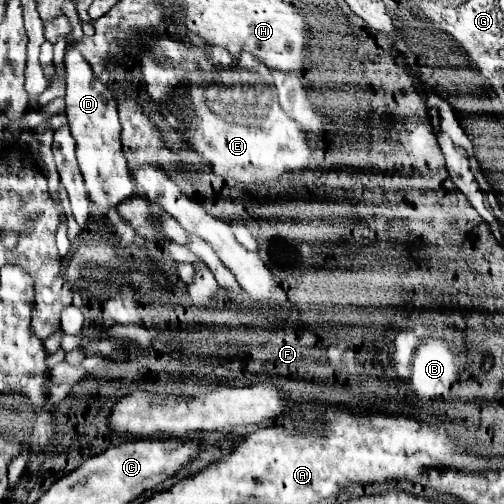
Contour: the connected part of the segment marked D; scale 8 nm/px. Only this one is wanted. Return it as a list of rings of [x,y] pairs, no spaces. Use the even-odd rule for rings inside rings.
[[[74,48],[66,50],[66,82],[66,118],[76,140],[78,166],[84,176],[88,198],[96,204],[98,218],[106,218],[112,208],[118,208],[120,202],[130,200],[136,194],[128,162],[122,152],[116,96],[94,76],[90,64],[82,58],[82,54],[76,54]]]

